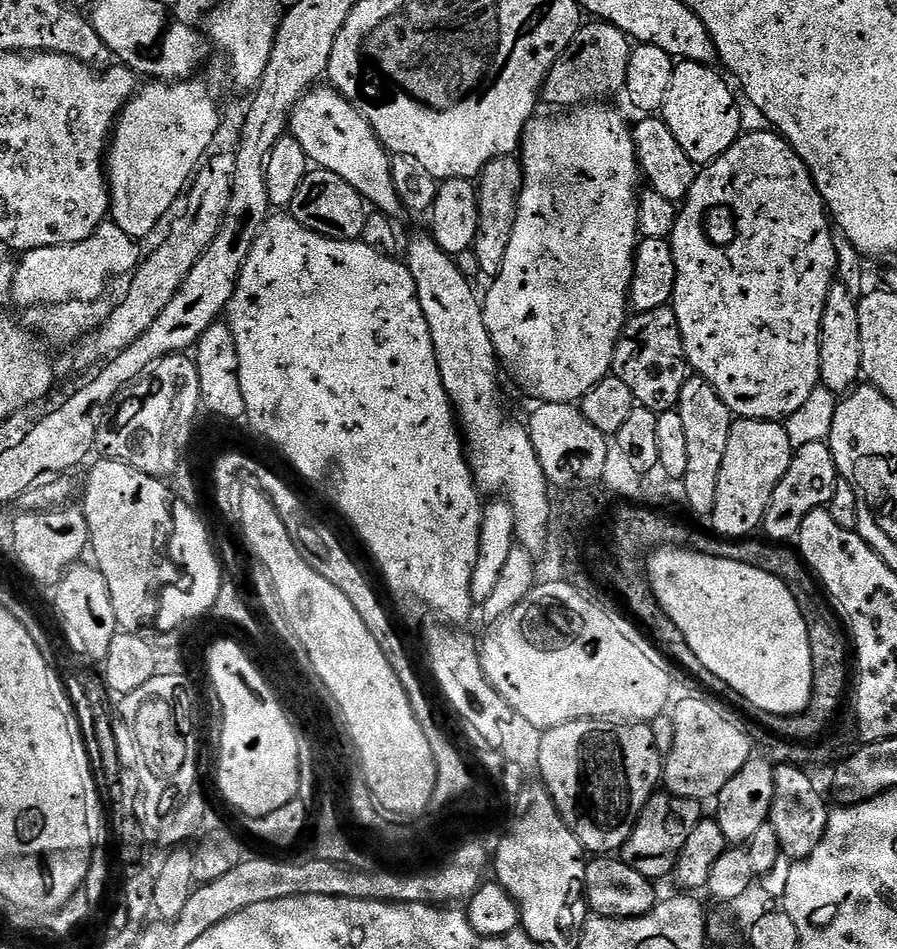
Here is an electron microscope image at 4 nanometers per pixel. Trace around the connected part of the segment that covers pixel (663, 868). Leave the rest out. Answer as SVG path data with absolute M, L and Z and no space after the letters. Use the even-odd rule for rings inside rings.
M653 794L646 802L638 822L622 849L622 859L630 870L638 870L653 882L660 882L663 876L671 877L676 871L676 863L682 854L682 846L686 846L686 838L694 831L694 826L702 819L701 801L673 796L671 794Z

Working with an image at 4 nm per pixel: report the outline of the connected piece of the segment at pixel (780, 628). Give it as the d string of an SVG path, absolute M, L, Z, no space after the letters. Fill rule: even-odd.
M687 546L657 547L647 560L648 584L656 595L659 611L665 612L678 630L682 630L682 638L686 638L690 650L694 650L698 662L702 662L717 681L733 688L742 699L749 700L768 716L798 716L808 711L814 686L810 625L801 601L796 601L799 600L797 593L791 592L779 576L721 556L693 552Z

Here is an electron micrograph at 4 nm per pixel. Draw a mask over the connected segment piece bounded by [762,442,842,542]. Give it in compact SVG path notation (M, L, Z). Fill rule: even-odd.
M809 442L807 446L795 449L790 470L782 474L782 482L778 482L778 486L774 486L774 494L770 494L770 506L762 525L763 535L772 542L795 541L802 530L802 522L806 522L806 514L831 505L834 486L841 478L827 442Z

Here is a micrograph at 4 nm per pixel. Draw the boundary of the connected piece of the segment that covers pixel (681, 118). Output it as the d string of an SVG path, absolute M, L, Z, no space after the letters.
M680 60L674 70L674 79L670 82L670 90L666 94L666 102L662 109L662 118L666 122L666 126L670 126L670 134L674 134L674 138L678 138L678 146L682 146L682 150L686 150L686 158L693 160L698 166L711 164L726 150L730 150L732 143L742 135L737 93L734 91L733 85L731 83L728 85L715 72L716 70L715 67L707 64L699 64L697 60Z

